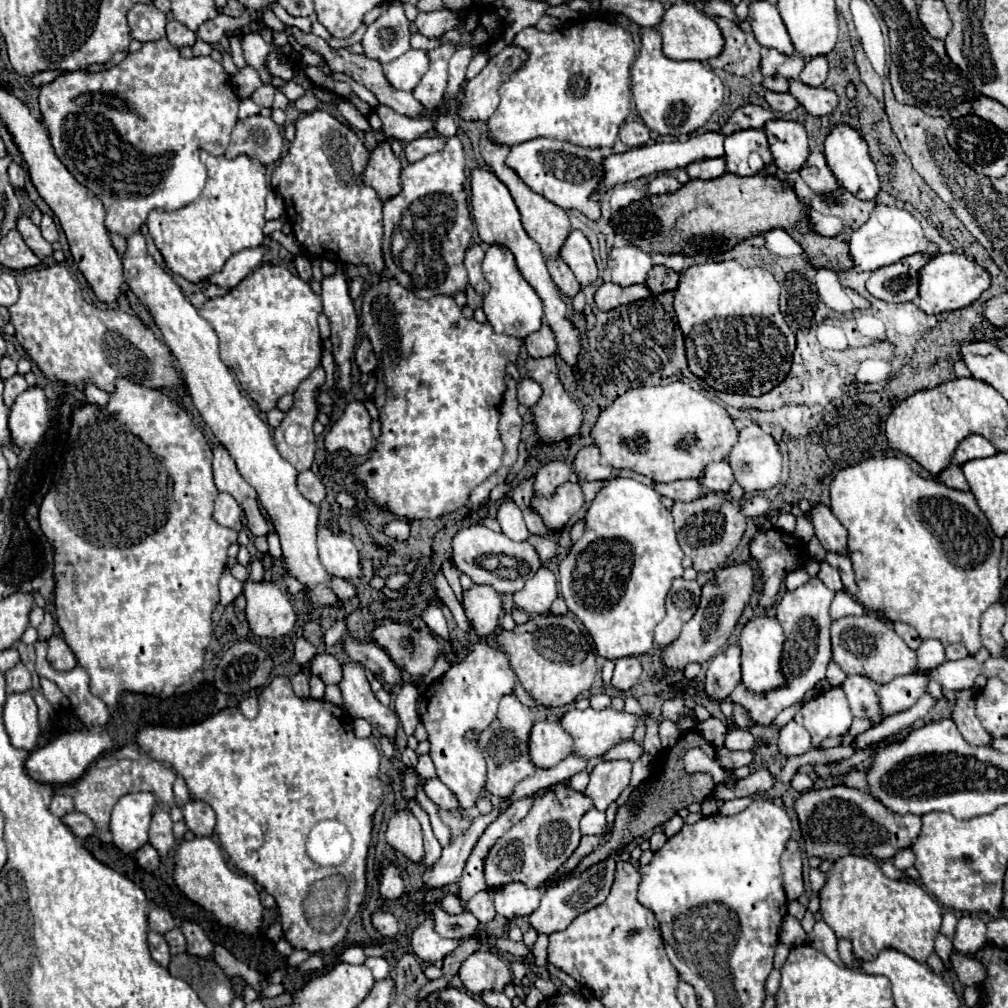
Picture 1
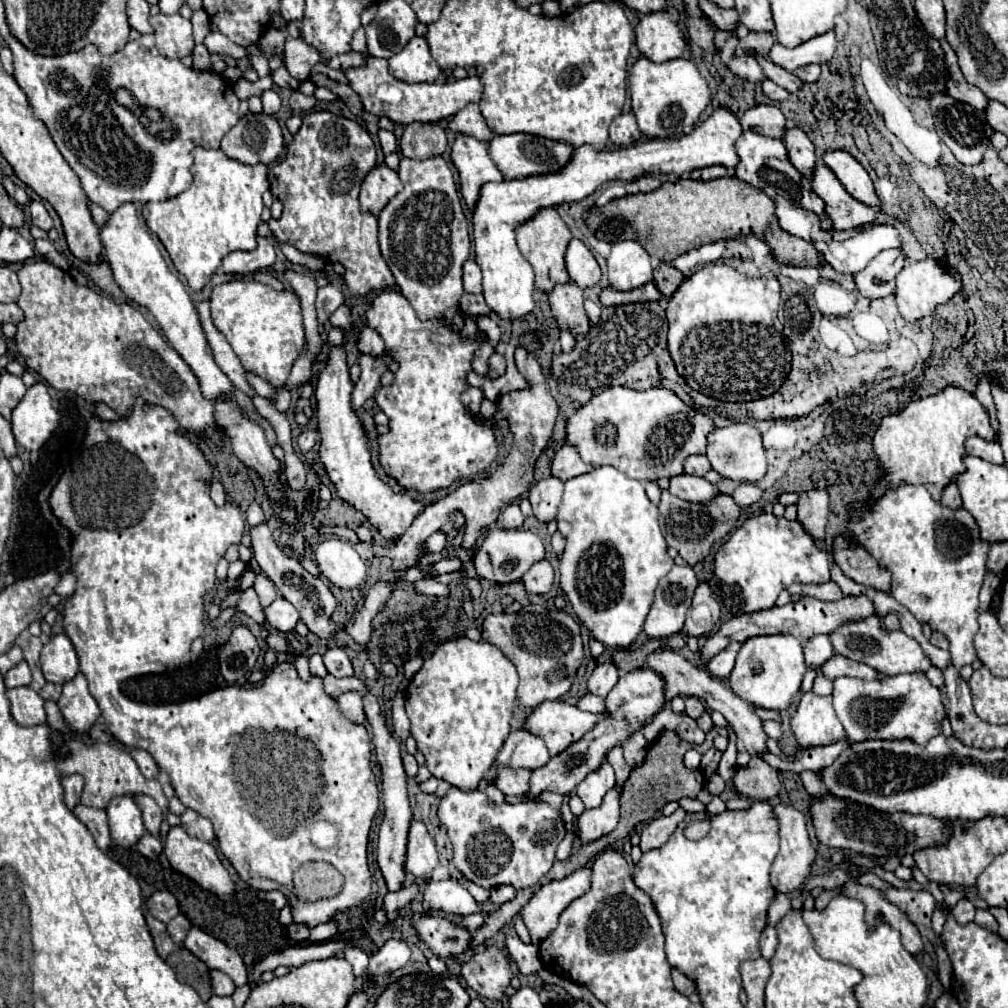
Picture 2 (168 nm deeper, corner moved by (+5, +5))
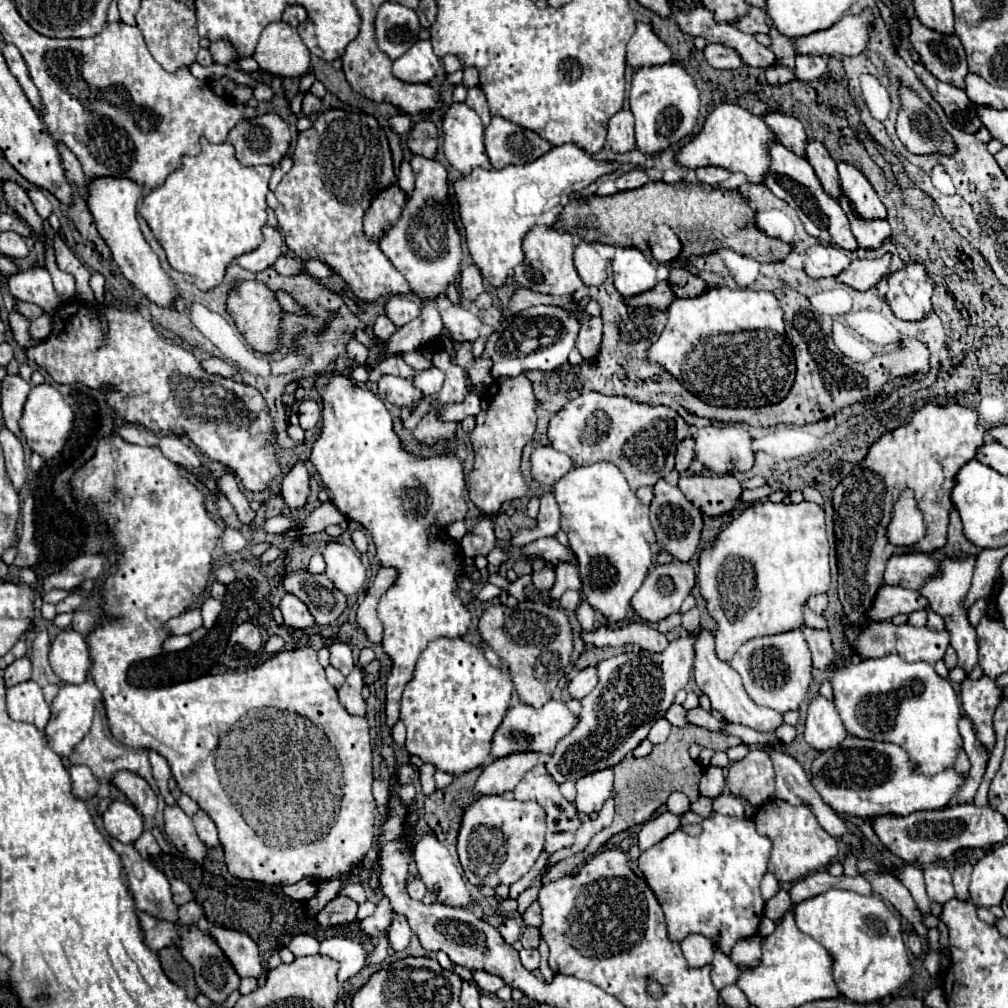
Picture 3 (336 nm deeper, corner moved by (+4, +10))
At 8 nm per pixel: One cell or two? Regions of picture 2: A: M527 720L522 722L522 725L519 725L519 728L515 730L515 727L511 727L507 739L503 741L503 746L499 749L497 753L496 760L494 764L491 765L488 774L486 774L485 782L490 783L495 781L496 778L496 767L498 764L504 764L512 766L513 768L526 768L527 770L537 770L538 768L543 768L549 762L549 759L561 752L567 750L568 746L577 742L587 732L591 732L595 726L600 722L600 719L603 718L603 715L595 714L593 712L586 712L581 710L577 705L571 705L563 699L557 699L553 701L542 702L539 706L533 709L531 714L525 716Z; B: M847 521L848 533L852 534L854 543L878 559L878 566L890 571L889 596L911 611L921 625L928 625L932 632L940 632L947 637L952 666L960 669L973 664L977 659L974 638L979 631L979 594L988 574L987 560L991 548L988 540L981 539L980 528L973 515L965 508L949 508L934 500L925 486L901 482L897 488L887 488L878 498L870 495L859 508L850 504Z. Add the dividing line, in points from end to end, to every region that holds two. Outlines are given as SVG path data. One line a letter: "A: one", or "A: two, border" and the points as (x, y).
A: two, border (522, 725), (543, 739), (552, 756)
B: one

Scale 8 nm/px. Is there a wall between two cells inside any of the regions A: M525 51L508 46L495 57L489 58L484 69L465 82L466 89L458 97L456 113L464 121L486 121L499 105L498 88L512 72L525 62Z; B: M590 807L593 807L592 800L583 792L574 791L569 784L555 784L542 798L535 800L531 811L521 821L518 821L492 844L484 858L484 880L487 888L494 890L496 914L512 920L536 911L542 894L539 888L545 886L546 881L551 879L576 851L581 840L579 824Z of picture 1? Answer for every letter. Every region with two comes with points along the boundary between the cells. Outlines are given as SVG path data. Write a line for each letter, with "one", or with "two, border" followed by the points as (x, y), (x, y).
A: one
B: two, border (538, 889), (530, 888), (519, 881), (512, 881), (494, 890)

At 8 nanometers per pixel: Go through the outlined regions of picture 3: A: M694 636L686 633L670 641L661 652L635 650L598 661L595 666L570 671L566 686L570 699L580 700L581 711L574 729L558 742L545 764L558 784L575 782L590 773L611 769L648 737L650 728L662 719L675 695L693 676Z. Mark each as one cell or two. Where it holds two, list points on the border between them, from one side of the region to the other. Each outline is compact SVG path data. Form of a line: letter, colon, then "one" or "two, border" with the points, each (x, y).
A: two, border (595, 666), (597, 682), (581, 700)

